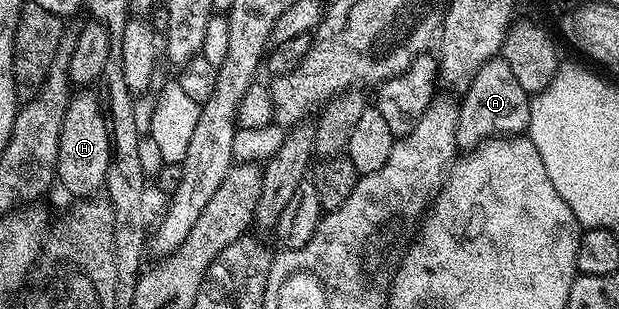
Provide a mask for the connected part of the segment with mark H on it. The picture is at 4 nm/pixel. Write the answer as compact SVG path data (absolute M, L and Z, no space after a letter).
M83 89L72 94L65 109L65 121L61 121L61 141L57 149L58 186L63 186L76 200L90 199L104 190L107 170L111 160L111 142L105 117L101 113L98 94Z

